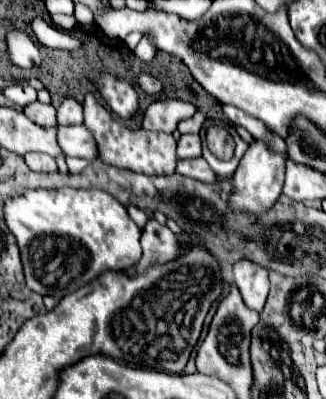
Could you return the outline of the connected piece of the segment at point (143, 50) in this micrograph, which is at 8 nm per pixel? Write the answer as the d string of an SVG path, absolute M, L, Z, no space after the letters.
M142 38L140 42L138 42L138 46L136 46L136 50L134 50L134 54L140 58L140 60L144 60L144 62L150 62L152 58L154 58L154 46L146 40L146 38Z

